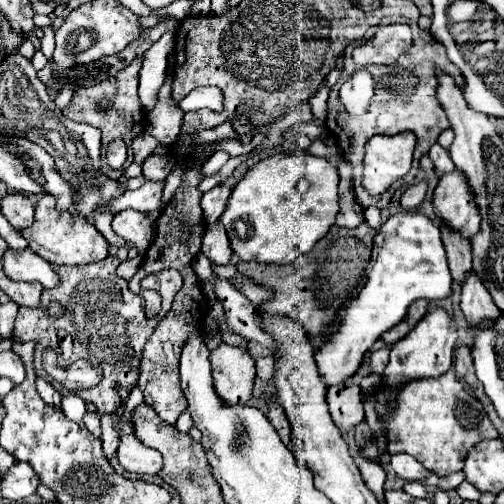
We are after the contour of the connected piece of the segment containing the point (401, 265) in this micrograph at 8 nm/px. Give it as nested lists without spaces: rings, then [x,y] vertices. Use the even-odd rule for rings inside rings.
[[[396,213],[380,225],[374,237],[374,265],[360,295],[350,301],[340,327],[328,335],[330,345],[322,345],[314,355],[318,371],[326,385],[346,381],[362,363],[364,353],[376,339],[394,325],[398,325],[408,307],[416,299],[446,299],[452,293],[452,275],[448,269],[446,253],[440,241],[440,229],[420,213]]]

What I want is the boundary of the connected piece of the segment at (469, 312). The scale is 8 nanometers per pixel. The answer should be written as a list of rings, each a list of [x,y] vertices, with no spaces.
[[[470,271],[468,277],[464,277],[460,307],[470,325],[488,323],[488,321],[492,321],[492,317],[496,317],[500,313],[488,293],[488,289],[484,289],[484,283],[480,281],[480,275],[476,271]]]

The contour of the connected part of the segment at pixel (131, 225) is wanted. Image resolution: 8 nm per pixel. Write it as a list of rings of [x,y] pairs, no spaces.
[[[132,209],[116,213],[112,219],[112,229],[128,245],[136,247],[140,255],[144,255],[148,251],[148,245],[154,241],[154,223],[146,215]]]

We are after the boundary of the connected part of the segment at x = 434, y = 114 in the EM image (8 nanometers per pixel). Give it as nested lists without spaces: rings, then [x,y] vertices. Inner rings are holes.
[[[418,25],[414,29],[414,45],[412,49],[402,55],[396,65],[384,67],[384,65],[372,65],[368,67],[370,73],[376,79],[376,95],[372,97],[372,135],[394,135],[402,131],[412,131],[416,135],[416,159],[420,159],[424,153],[428,153],[428,147],[438,139],[438,135],[448,129],[448,117],[436,99],[438,89],[438,75],[436,71],[444,71],[454,77],[456,85],[464,89],[464,77],[460,71],[456,71],[456,65],[448,61],[448,55],[444,53],[444,45],[436,41],[428,31],[422,31]]]

